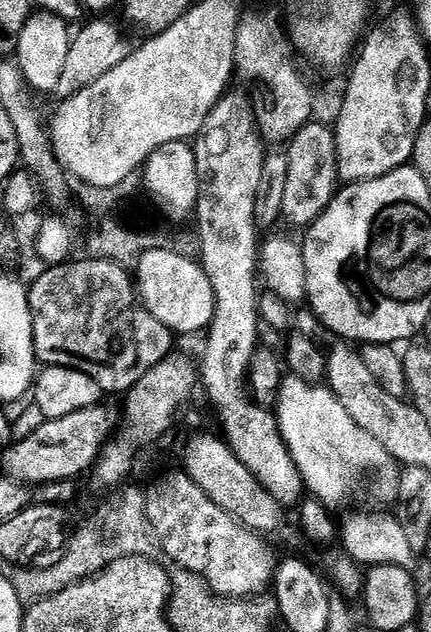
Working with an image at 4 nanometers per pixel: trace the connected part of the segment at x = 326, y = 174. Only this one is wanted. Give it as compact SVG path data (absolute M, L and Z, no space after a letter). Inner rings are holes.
M310 120L287 143L287 184L283 187L282 219L293 226L308 228L329 207L339 189L337 176L337 135L318 120Z

